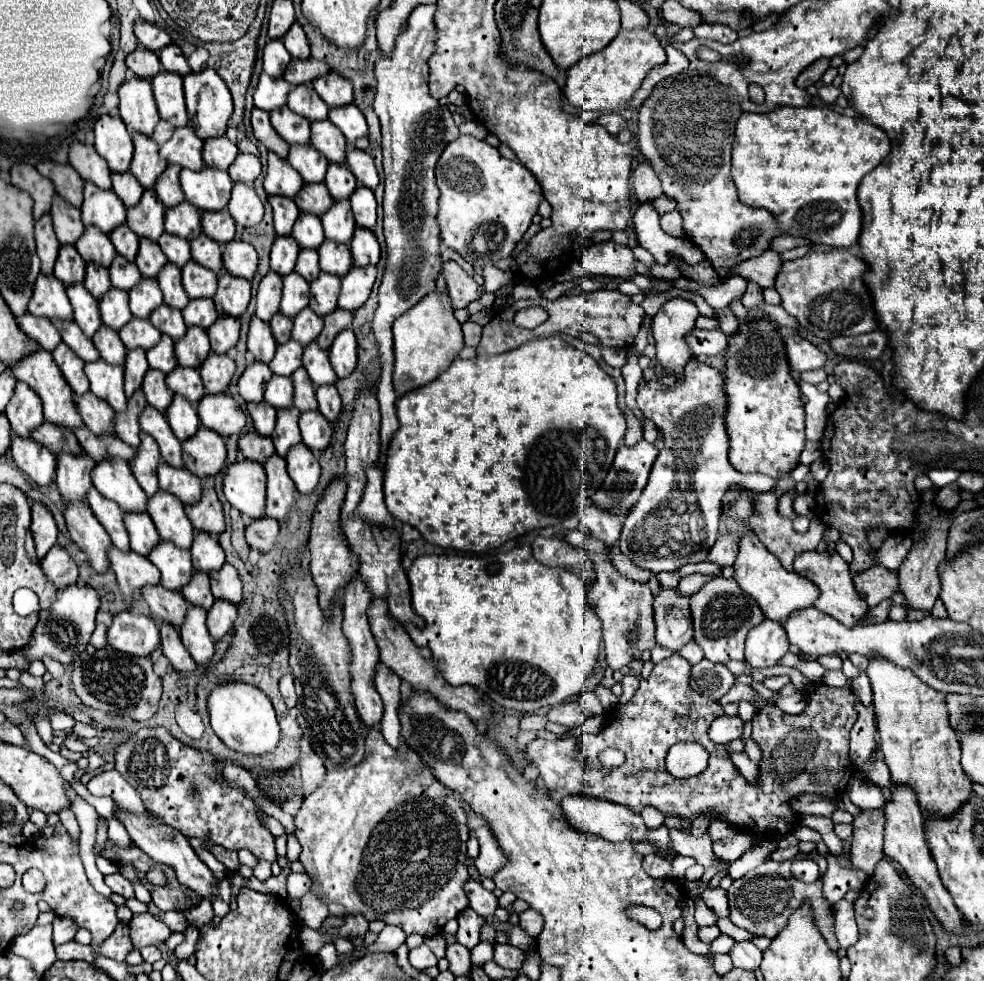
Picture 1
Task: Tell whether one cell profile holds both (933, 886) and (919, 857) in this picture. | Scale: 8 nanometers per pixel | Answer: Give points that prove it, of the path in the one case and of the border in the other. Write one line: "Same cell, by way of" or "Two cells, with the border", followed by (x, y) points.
Same cell, by way of (926, 872)

